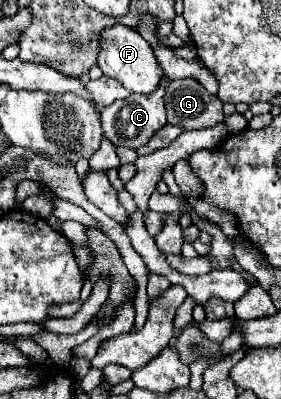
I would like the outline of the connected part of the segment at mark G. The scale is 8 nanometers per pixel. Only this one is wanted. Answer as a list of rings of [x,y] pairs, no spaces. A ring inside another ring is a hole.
[[[196,80],[168,82],[166,92],[164,92],[164,104],[166,104],[166,112],[168,112],[168,124],[180,126],[182,130],[206,128],[206,126],[214,126],[214,124],[224,120],[222,102],[216,96],[208,94]]]

